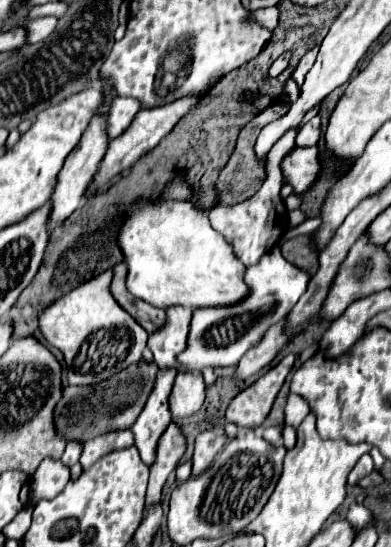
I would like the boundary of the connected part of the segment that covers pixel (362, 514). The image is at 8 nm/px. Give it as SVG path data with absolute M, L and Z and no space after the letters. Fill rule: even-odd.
M352 504L346 518L348 518L348 522L352 524L354 530L362 530L372 520L372 512L366 506L362 506L362 504ZM350 518L358 518L358 520L350 520Z

